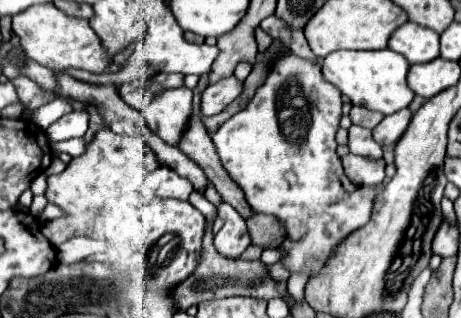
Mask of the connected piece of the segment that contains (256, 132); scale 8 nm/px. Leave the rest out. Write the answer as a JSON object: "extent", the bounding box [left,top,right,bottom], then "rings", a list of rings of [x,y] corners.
{"extent":[212,52,384,276],"rings":[[[282,52],[272,60],[270,68],[272,70],[268,72],[266,82],[256,90],[248,106],[226,120],[212,136],[212,142],[224,170],[244,190],[250,210],[274,214],[286,224],[286,268],[290,272],[308,270],[314,276],[320,272],[334,246],[370,220],[374,198],[380,194],[380,190],[384,190],[384,184],[356,186],[344,174],[342,162],[336,154],[336,132],[342,118],[342,94],[324,80],[320,66],[296,56],[294,52]]]}

